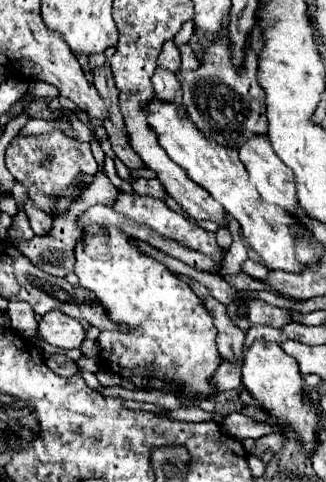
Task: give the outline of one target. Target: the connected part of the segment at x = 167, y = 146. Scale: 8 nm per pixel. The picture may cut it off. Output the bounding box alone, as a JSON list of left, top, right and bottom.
[146,96,304,272]

